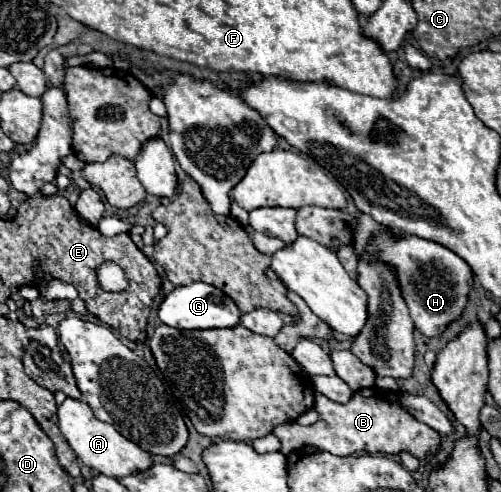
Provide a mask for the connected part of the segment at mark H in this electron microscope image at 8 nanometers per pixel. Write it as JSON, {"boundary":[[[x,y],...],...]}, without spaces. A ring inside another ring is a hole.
{"boundary":[[[381,230],[365,244],[363,260],[393,264],[401,296],[409,306],[415,328],[423,336],[439,336],[453,320],[463,314],[467,306],[467,296],[473,286],[473,272],[463,258],[437,242],[399,230]]]}

